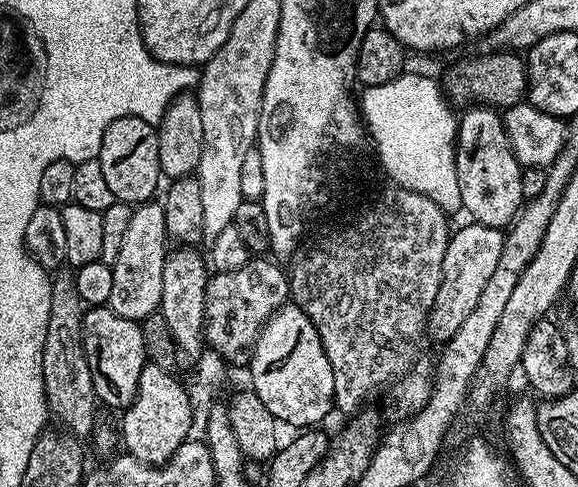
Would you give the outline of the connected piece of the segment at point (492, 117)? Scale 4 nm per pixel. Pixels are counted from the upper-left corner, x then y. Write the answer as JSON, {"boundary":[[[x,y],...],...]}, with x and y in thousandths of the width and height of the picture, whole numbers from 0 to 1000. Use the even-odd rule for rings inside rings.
{"boundary":[[[813,224],[794,238],[789,353],[798,427],[810,431],[822,456],[872,470],[891,452],[910,409],[900,370],[901,339],[877,302],[870,255],[856,226]]]}

